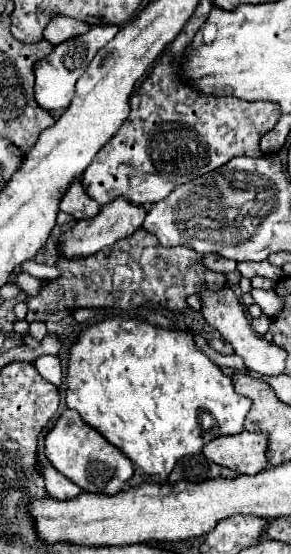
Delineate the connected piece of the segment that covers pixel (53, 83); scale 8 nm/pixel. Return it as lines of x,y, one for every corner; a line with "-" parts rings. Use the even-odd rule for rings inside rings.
93,25
87,33
55,45
55,49
45,59
37,61
33,73
35,73
35,101
39,103
39,107
47,111
67,109
75,93
75,83
83,75
83,69
91,63
101,45
109,43
115,37
117,29
119,29
117,25

